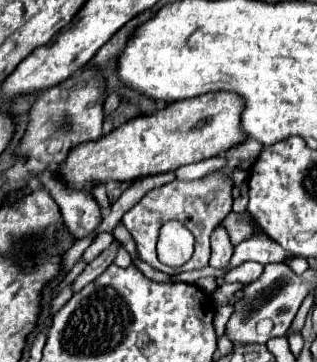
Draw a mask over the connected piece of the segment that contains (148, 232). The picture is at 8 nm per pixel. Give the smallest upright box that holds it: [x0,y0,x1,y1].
[122,173,232,275]

